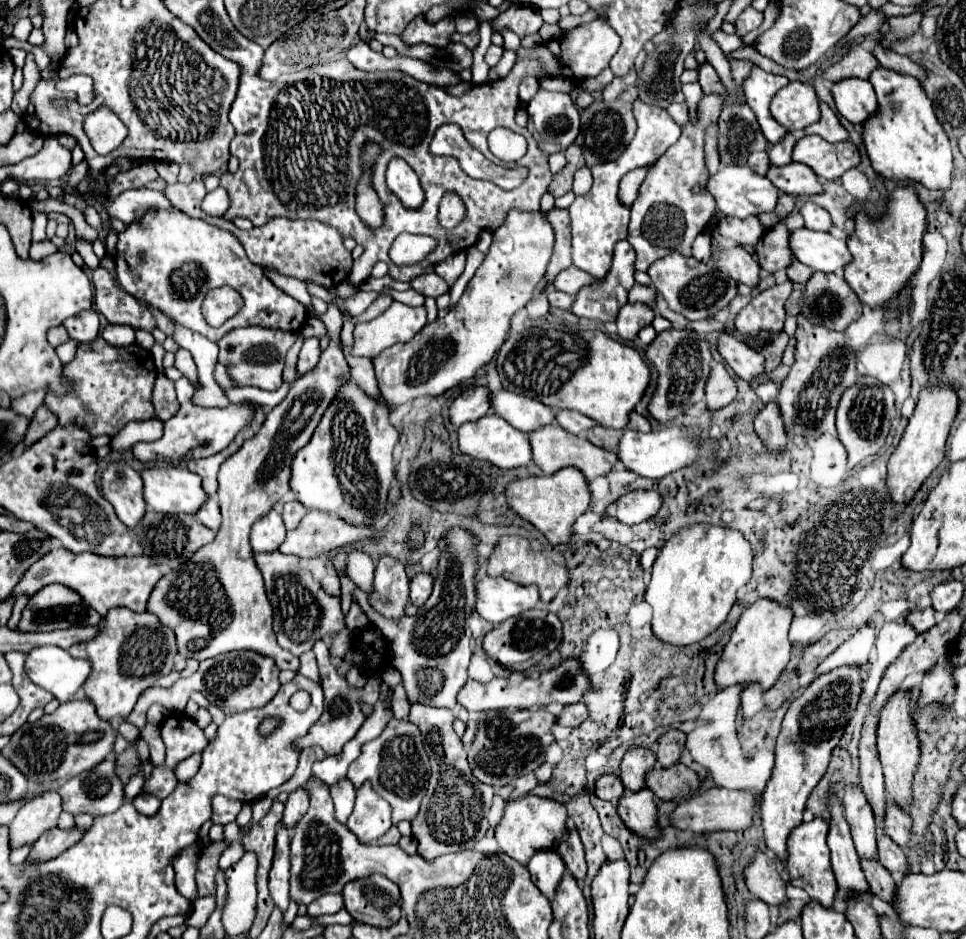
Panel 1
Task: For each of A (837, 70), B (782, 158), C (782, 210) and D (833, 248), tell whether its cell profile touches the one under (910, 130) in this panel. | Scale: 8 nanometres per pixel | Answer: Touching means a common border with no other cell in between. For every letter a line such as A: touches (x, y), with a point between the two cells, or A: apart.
A: touches (871, 71)
B: apart
C: apart
D: apart

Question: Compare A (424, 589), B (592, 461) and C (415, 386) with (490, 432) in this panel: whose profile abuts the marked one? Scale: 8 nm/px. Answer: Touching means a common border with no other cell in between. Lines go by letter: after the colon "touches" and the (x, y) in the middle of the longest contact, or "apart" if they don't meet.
A: apart
B: touches (530, 447)
C: apart

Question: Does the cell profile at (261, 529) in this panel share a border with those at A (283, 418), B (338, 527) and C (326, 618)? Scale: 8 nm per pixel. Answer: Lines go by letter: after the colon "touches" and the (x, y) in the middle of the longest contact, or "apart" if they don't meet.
A: touches (252, 527)
B: touches (283, 540)
C: touches (266, 552)

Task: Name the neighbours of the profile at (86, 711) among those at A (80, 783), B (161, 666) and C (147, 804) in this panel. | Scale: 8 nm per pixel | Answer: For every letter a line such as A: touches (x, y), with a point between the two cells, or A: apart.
A: touches (84, 771)
B: touches (95, 710)
C: apart

